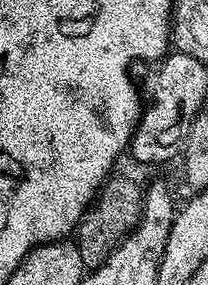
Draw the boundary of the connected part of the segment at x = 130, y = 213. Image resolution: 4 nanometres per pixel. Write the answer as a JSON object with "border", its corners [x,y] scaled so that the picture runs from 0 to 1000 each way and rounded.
{"border":[[[563,618],[514,625],[375,779],[365,846],[385,870],[385,912],[404,912],[423,940],[500,926],[500,912],[538,898],[548,874],[649,807],[688,747],[688,656],[663,656],[625,625],[563,625]]]}

